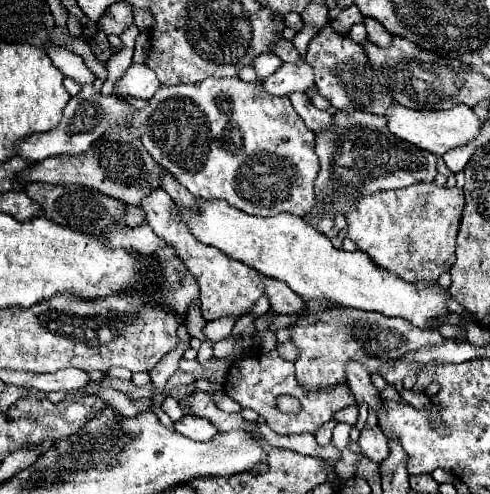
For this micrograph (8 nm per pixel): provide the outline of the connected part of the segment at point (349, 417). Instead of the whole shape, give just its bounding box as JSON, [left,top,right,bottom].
[333,406,357,424]

